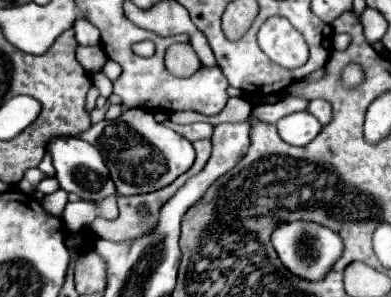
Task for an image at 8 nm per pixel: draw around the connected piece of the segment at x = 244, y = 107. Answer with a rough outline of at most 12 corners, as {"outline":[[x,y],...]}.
{"outline":[[231,98],[217,116],[187,116],[185,120],[241,122],[251,114],[251,102]]}

